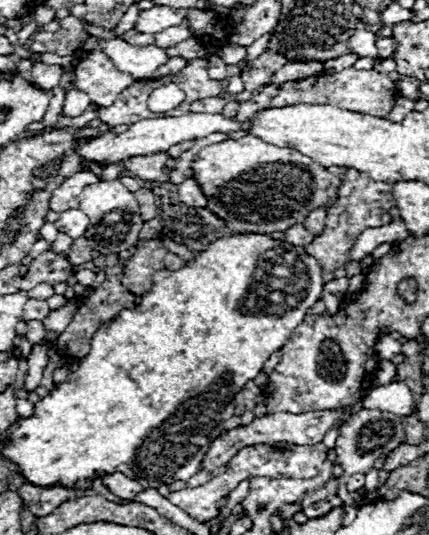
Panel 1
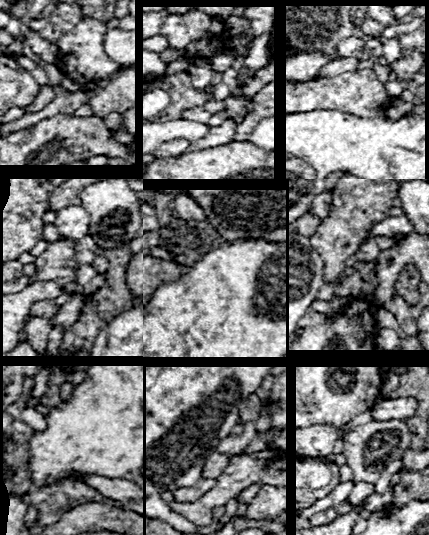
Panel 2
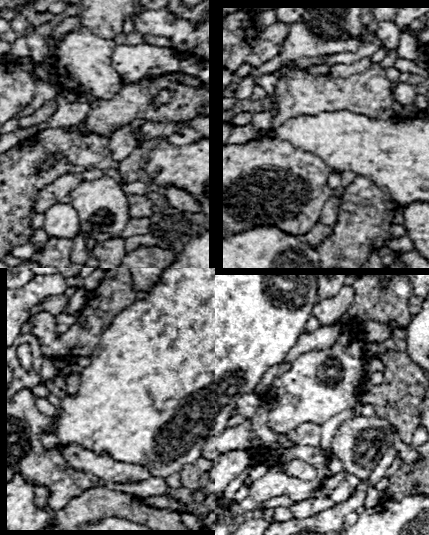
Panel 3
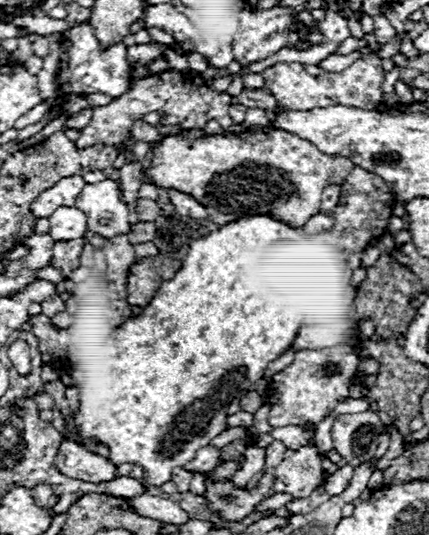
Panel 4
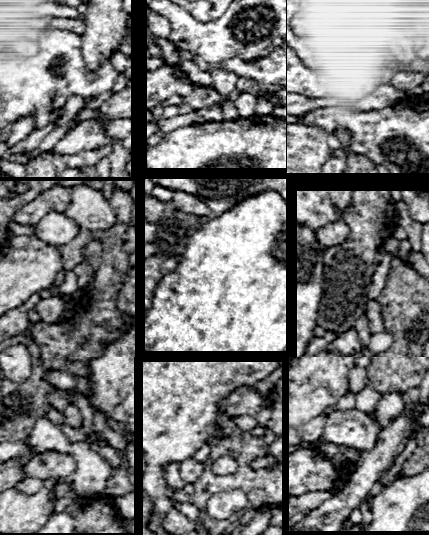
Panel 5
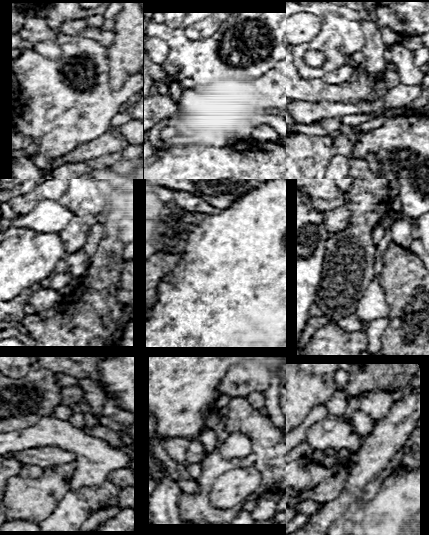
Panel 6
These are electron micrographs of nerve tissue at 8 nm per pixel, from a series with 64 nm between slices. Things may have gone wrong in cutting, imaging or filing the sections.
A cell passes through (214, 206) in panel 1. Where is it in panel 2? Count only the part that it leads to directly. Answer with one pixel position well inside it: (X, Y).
(248, 194)

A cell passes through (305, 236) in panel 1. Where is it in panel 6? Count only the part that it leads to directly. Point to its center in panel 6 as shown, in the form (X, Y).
(337, 221)

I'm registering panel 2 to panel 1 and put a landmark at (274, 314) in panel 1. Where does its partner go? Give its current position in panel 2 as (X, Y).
(273, 325)

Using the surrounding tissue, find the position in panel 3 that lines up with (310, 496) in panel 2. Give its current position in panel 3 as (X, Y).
(298, 488)

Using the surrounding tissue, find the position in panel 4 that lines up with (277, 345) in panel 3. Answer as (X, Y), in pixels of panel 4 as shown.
(275, 339)

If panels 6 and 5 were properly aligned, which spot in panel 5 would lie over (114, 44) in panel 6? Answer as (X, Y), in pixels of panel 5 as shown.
(90, 36)

